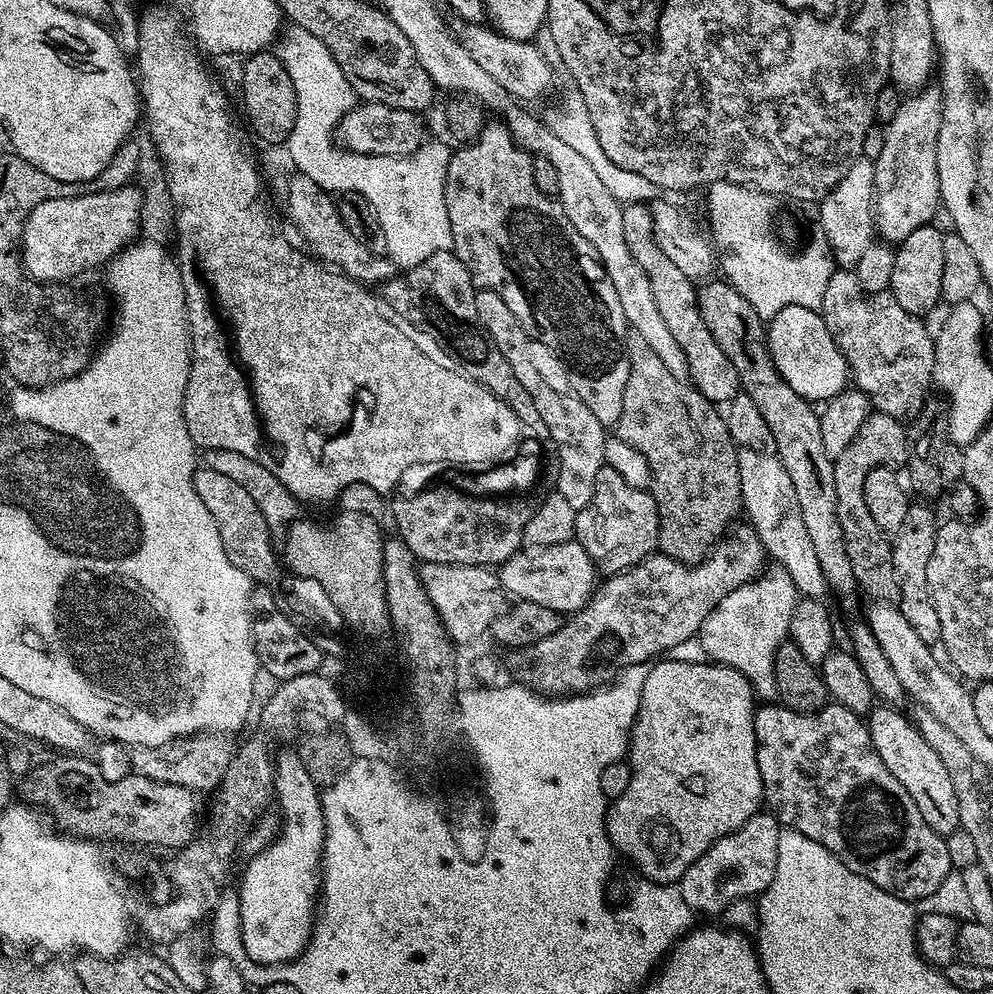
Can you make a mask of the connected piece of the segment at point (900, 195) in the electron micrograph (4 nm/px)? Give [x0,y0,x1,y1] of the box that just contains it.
[873,86,943,244]

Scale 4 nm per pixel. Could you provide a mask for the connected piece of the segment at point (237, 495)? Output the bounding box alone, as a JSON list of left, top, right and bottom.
[196,466,286,589]

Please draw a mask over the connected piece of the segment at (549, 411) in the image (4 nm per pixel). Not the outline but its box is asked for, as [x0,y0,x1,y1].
[476,292,606,510]

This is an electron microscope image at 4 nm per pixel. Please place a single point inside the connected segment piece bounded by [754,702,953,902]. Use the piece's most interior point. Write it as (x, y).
(822, 777)

